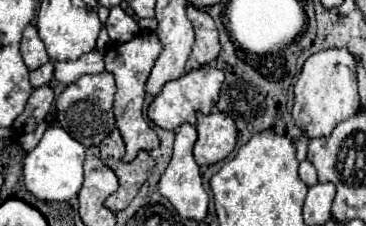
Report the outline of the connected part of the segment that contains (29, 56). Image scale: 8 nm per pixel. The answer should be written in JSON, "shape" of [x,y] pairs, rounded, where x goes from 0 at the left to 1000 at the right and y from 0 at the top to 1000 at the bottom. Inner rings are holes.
{"shape":[[[79,106],[63,142],[63,177],[57,177],[57,248],[74,283],[79,310],[96,310],[107,292],[117,292],[123,274],[134,274],[123,195],[112,186],[112,168],[101,159],[101,124],[90,106]]]}

